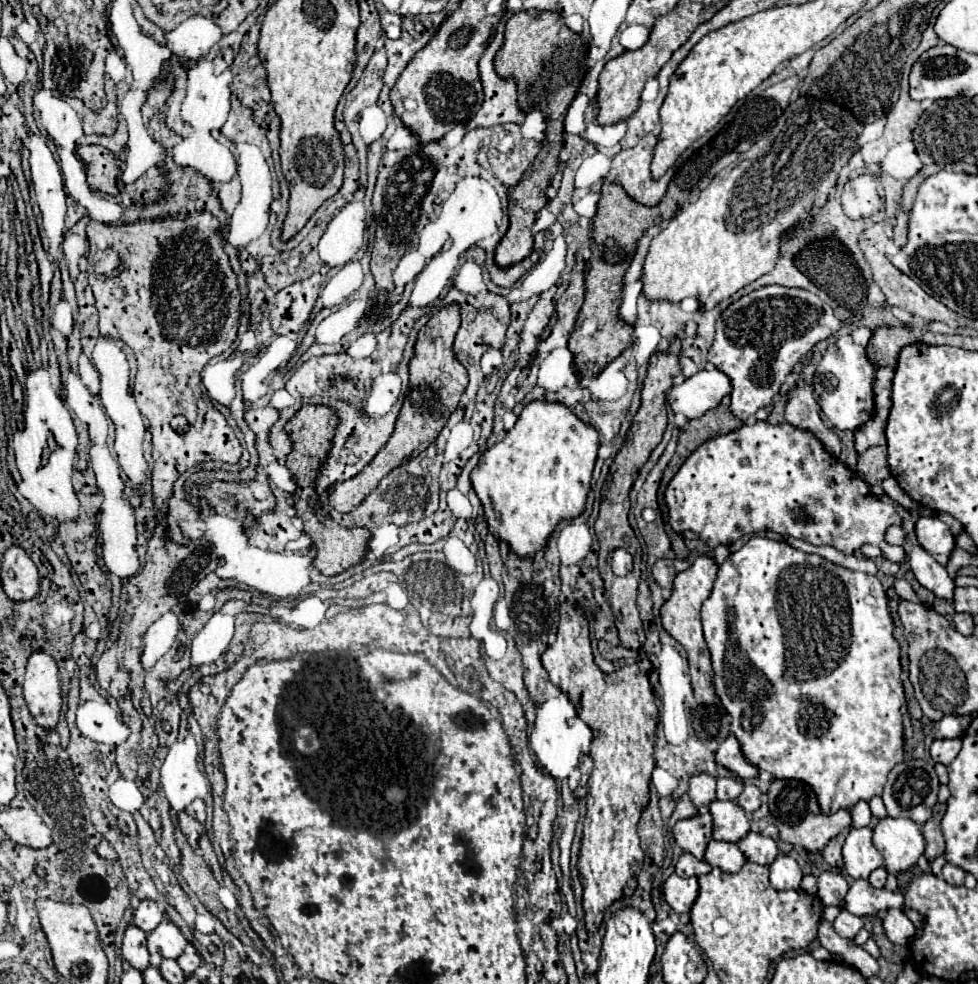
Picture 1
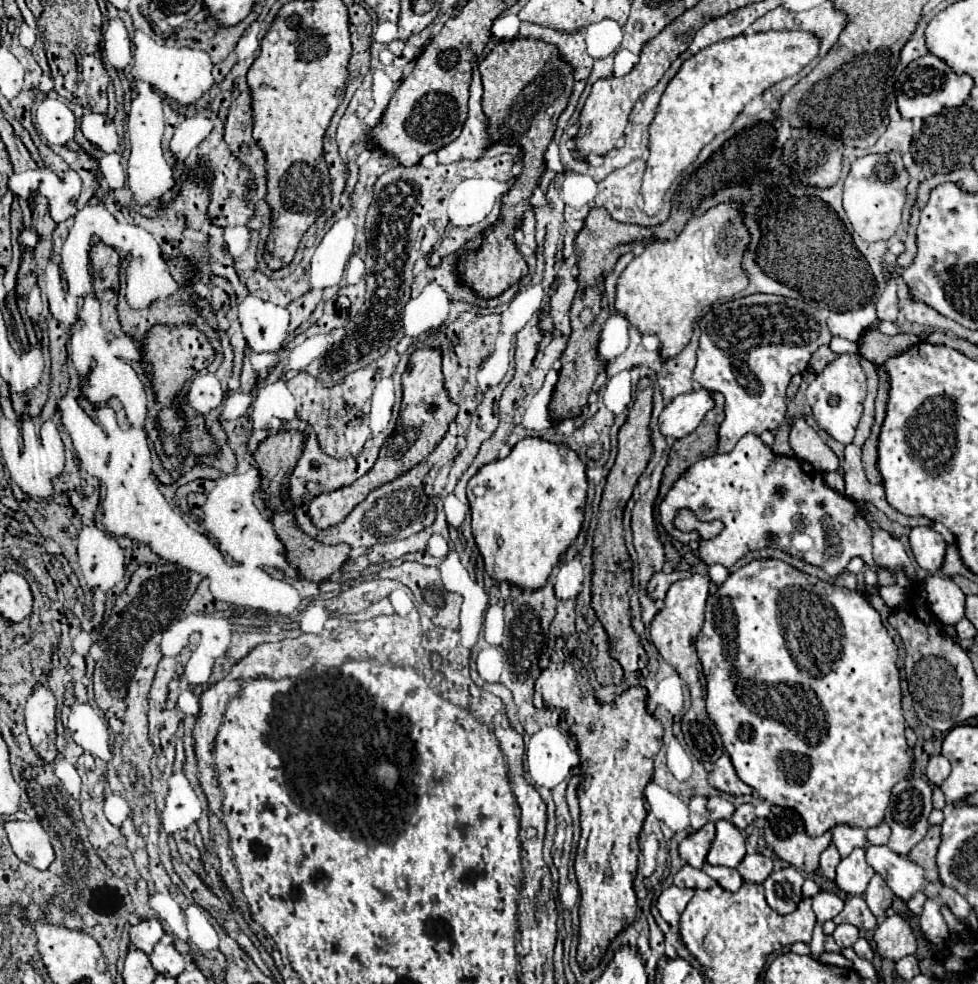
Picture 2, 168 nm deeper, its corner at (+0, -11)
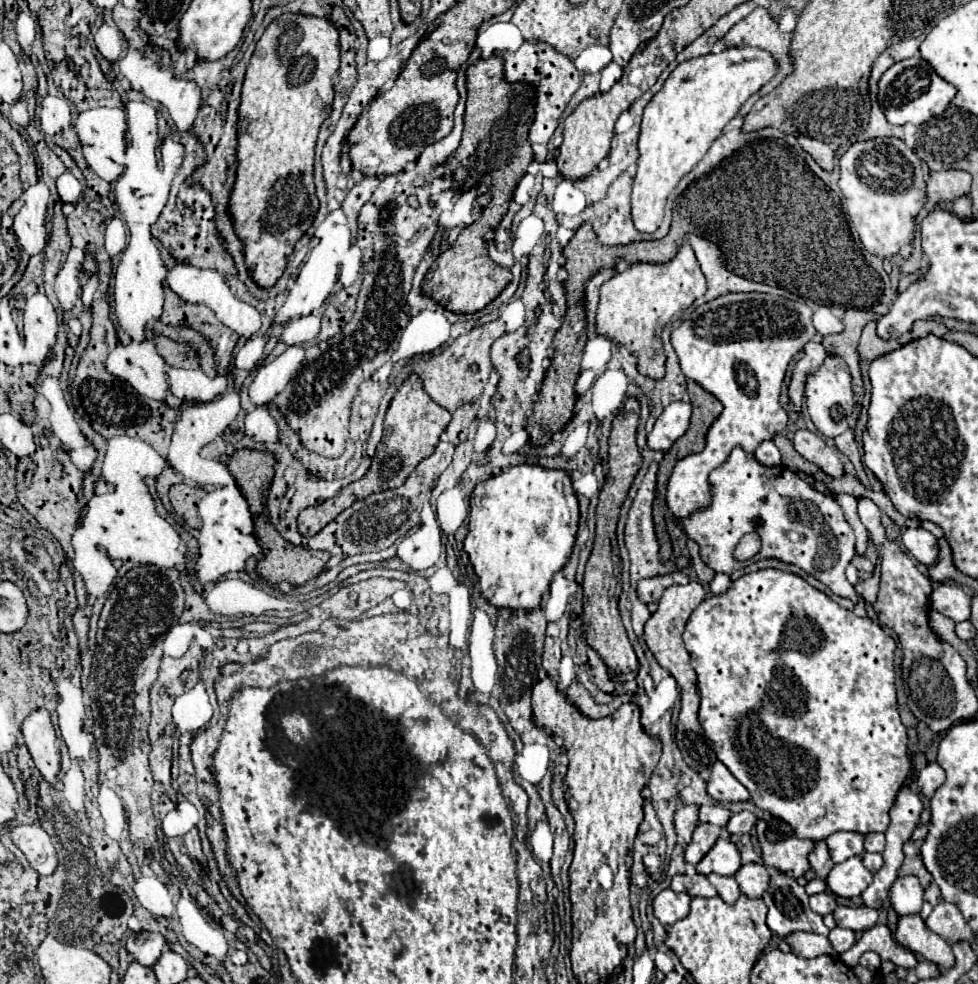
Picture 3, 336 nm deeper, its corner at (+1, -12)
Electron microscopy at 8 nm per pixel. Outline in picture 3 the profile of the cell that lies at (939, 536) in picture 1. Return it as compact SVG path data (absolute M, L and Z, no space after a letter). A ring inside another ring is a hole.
M922 527L906 529L902 533L902 543L908 549L908 553L914 555L920 563L924 563L924 565L936 563L938 543L936 543L936 537L930 531L926 531Z

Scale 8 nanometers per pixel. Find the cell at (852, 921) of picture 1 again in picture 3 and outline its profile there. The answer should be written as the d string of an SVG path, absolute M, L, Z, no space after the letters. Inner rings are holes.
M840 927L832 929L830 935L828 935L828 939L830 939L832 947L834 947L838 953L848 951L848 949L856 943L856 935L854 935L854 931L852 931L852 929L840 929Z

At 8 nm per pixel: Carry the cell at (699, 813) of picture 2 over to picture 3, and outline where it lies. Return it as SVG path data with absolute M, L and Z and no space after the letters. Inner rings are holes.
M686 805L674 813L674 829L676 835L688 845L692 831L698 825L698 807L696 805Z

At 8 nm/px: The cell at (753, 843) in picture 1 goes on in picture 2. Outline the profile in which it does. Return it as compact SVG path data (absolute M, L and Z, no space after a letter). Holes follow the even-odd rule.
M755 852L755 854L747 854L739 862L737 870L745 882L763 882L773 872L773 862L771 858Z

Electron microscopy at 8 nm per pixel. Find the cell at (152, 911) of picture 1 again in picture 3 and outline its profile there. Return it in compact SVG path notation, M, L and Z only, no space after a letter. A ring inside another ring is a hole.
M130 933L128 941L126 941L126 949L128 953L146 967L152 967L156 963L156 959L160 959L162 955L162 947L166 945L166 939L160 933Z

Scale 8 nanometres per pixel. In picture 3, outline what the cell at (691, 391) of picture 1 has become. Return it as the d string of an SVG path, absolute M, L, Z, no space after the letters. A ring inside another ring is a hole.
M676 401L670 403L662 415L656 419L652 433L648 435L648 447L652 451L668 451L672 447L672 443L682 437L688 429L690 423L690 415L692 415L692 405L688 401Z

